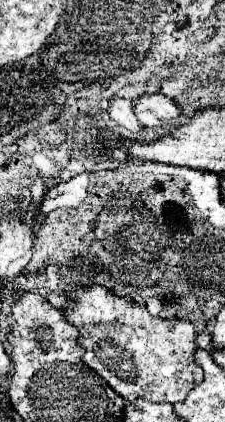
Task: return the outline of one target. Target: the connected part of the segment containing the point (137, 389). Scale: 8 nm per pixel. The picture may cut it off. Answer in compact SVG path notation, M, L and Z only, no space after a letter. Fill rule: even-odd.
M88 286L88 288L72 288L72 296L66 304L66 320L74 324L80 332L80 346L84 352L84 364L96 370L122 398L128 402L136 400L150 400L150 402L182 402L186 400L188 392L202 382L202 368L196 364L196 326L188 320L168 320L158 318L148 312L142 304L132 304L126 298L112 296L110 290L102 286Z

